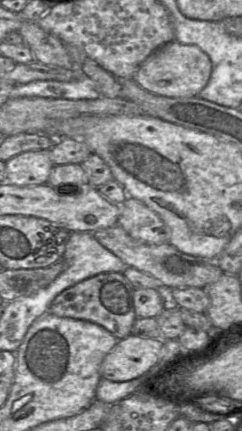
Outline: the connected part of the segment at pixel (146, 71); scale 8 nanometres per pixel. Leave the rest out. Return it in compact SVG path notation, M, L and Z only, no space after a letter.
M176 41L154 51L139 67L134 81L143 89L166 97L195 97L206 87L212 73L209 56L198 46Z

